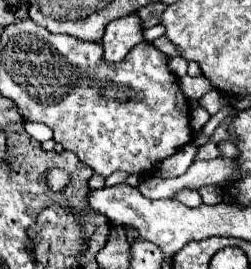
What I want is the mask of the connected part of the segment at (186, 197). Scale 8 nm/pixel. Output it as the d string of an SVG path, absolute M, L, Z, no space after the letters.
M184 189L184 191L180 191L174 199L178 199L182 205L188 205L188 207L198 207L198 205L202 203L198 191L192 191L192 189Z

